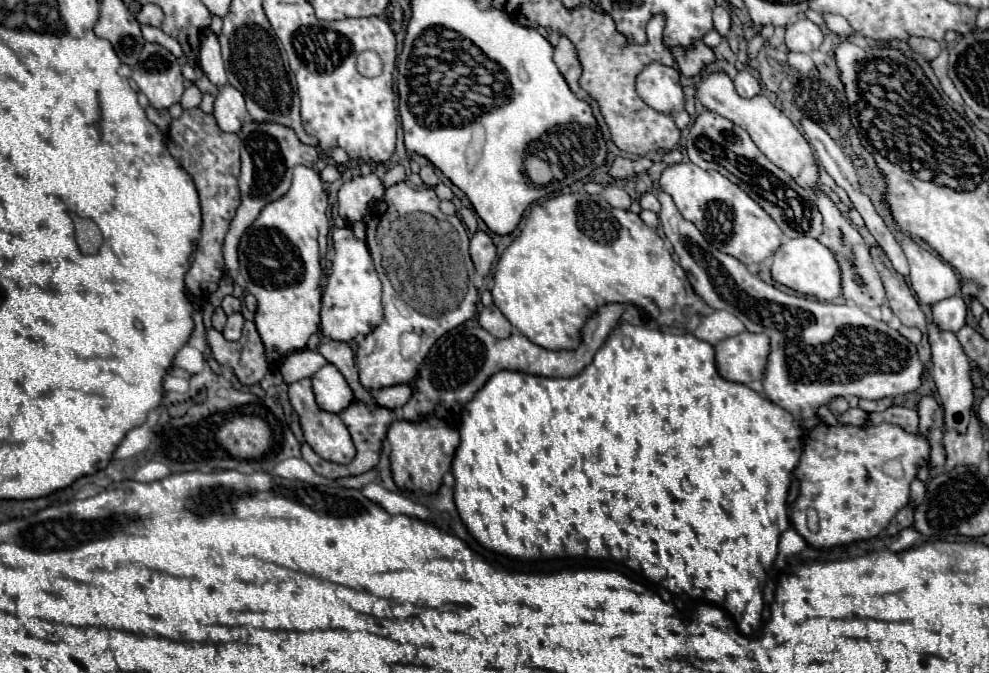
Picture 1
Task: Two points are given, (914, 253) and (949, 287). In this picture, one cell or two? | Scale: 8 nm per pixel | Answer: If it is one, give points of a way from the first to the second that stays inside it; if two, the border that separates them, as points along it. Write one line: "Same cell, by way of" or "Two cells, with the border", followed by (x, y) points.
Same cell, by way of (933, 270)

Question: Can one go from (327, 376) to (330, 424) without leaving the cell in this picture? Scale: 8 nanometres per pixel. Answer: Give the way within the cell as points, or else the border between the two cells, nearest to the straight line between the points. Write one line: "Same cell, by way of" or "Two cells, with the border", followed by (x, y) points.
Two cells, with the border (311, 378), (315, 402), (320, 406), (320, 409), (339, 414)

